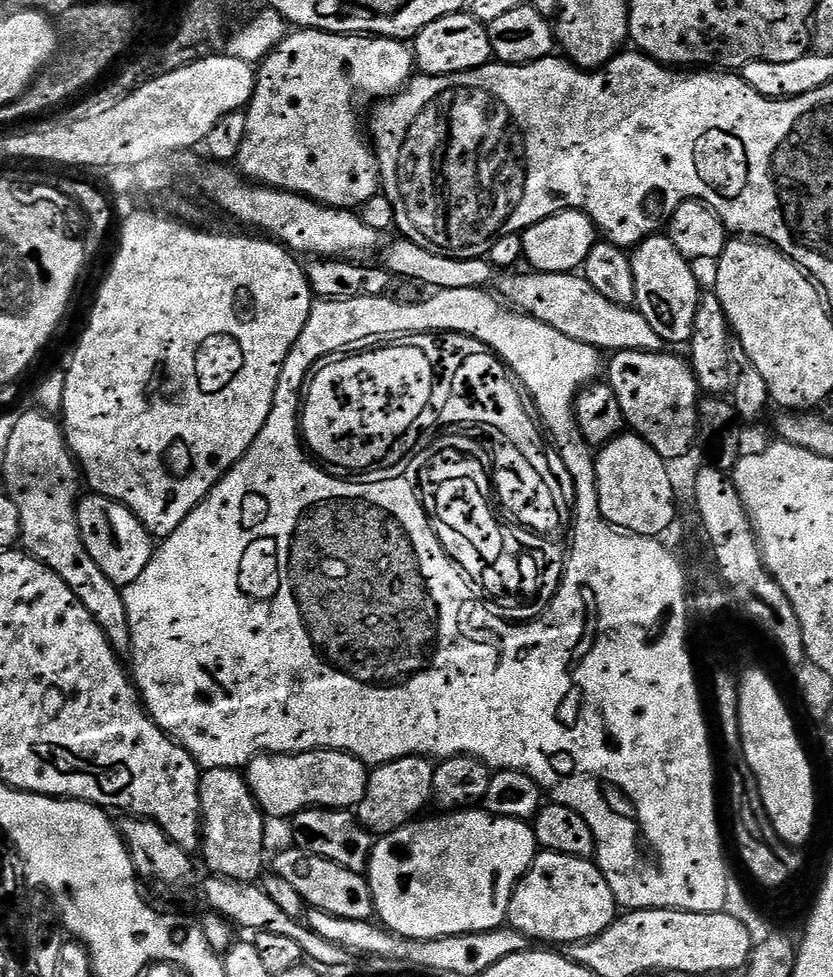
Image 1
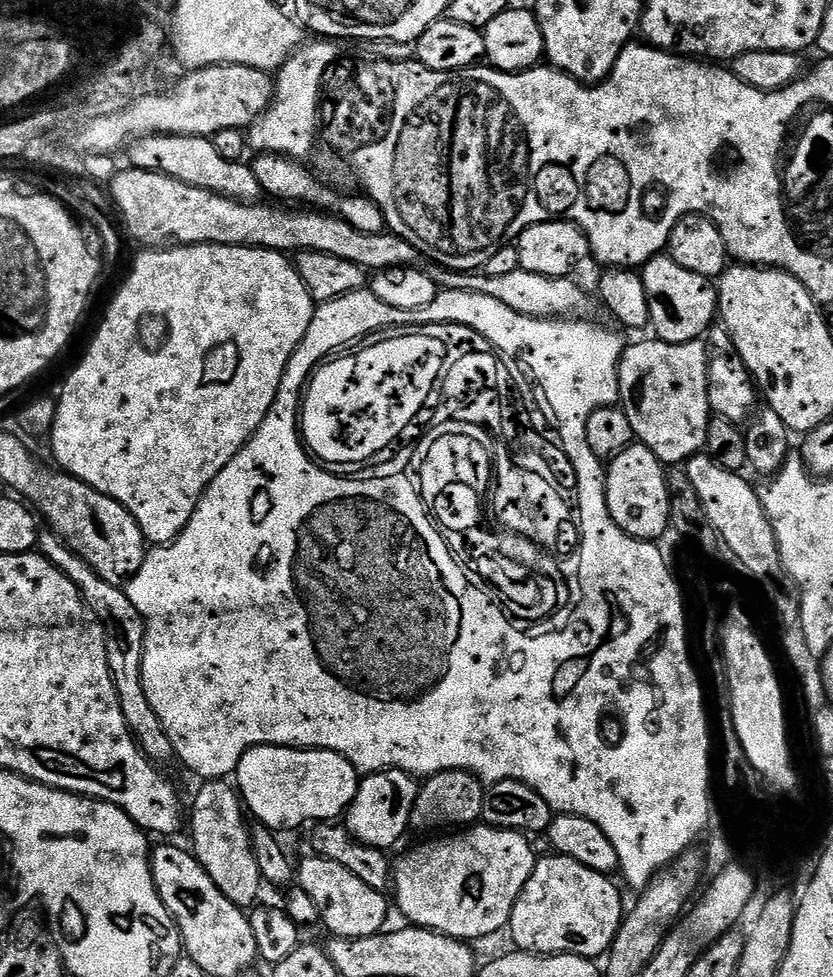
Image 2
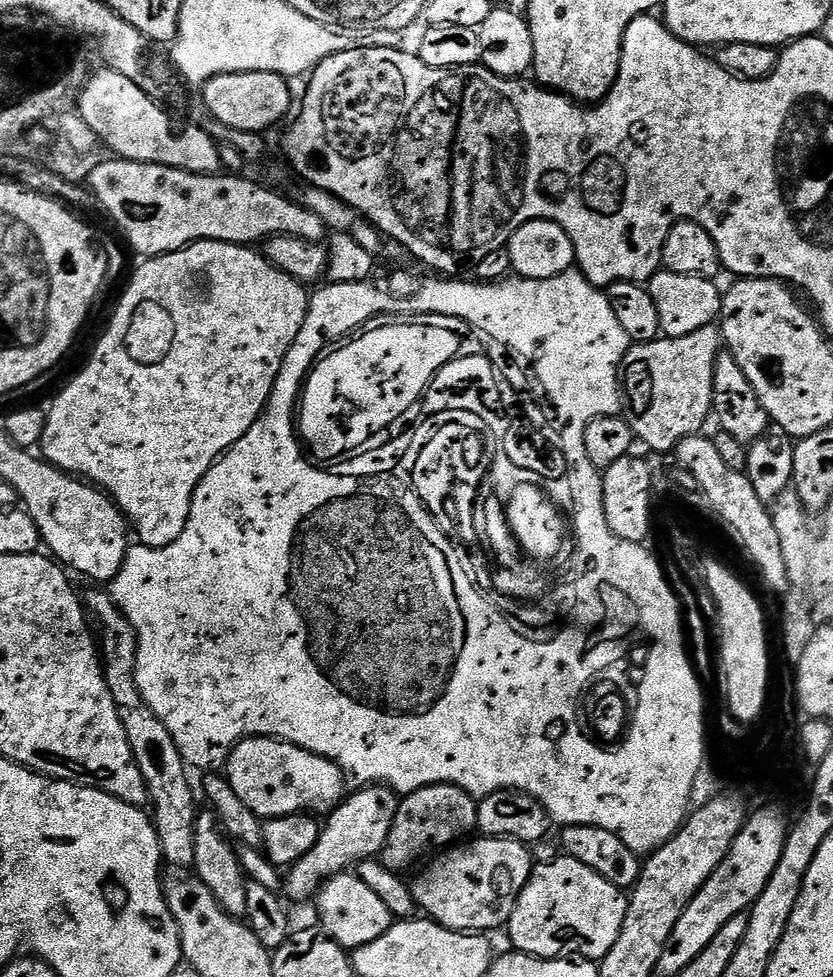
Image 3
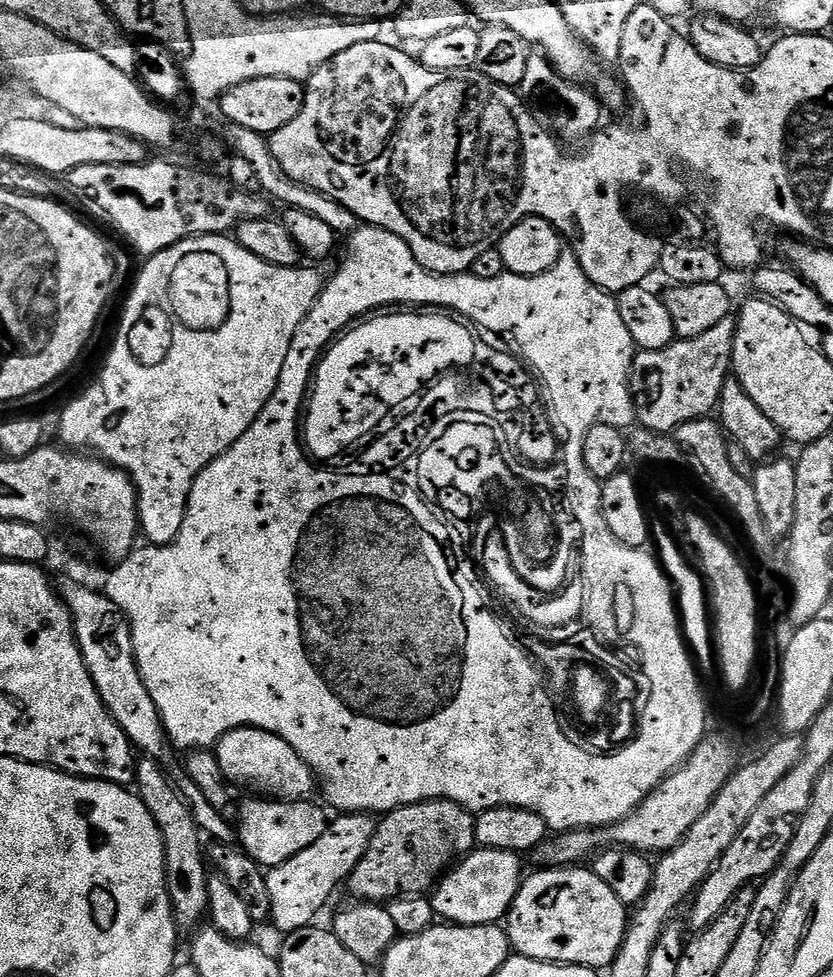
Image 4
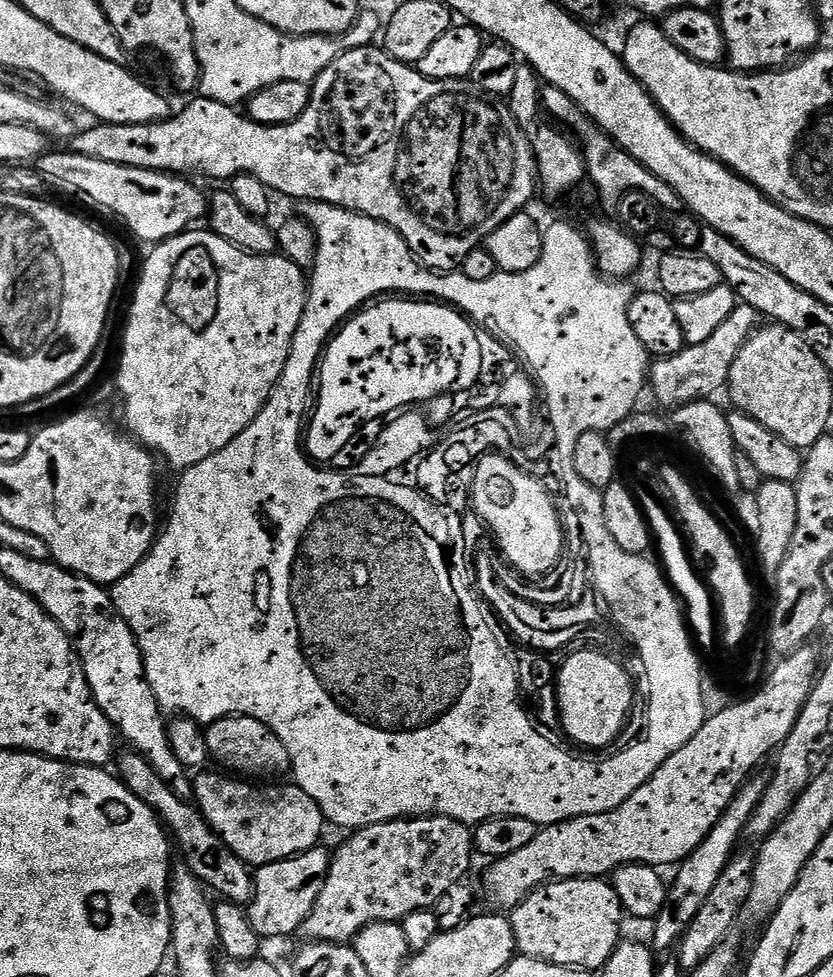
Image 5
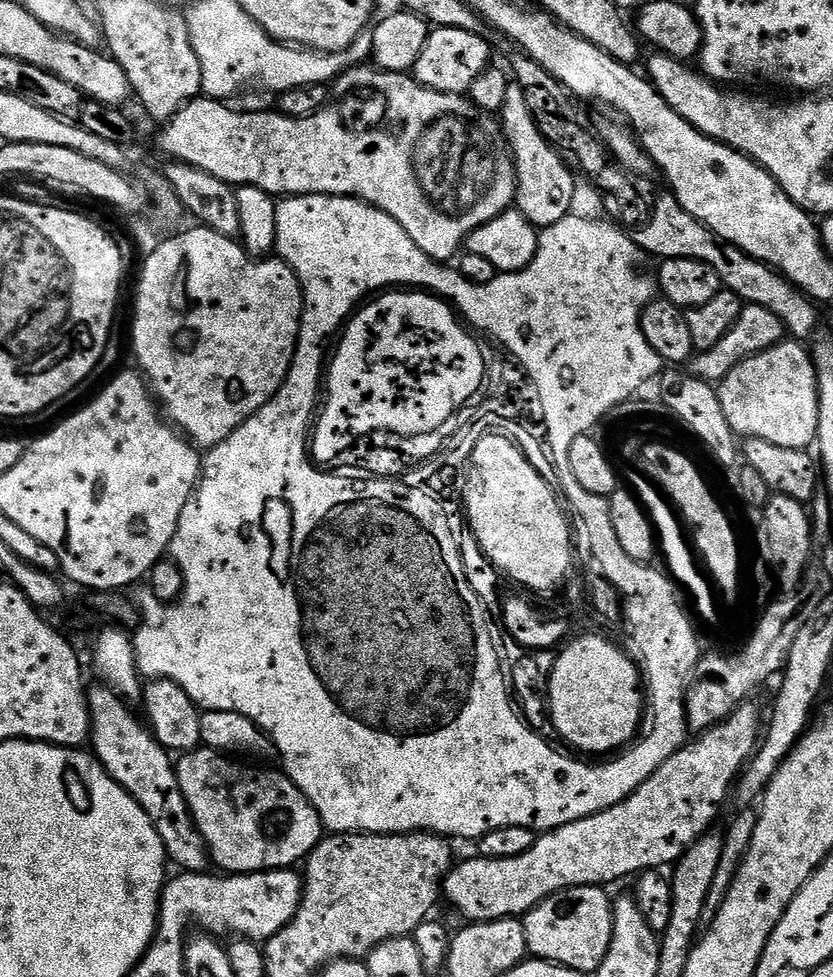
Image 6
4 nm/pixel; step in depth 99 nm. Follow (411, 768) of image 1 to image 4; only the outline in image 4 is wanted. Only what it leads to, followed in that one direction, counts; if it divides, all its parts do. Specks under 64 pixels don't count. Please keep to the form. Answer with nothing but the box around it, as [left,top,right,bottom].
[267,812,377,934]

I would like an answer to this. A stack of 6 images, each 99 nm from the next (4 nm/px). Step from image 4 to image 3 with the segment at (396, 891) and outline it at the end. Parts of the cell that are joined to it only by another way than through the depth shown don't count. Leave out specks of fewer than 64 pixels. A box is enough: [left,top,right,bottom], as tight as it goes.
[382,784,477,873]

